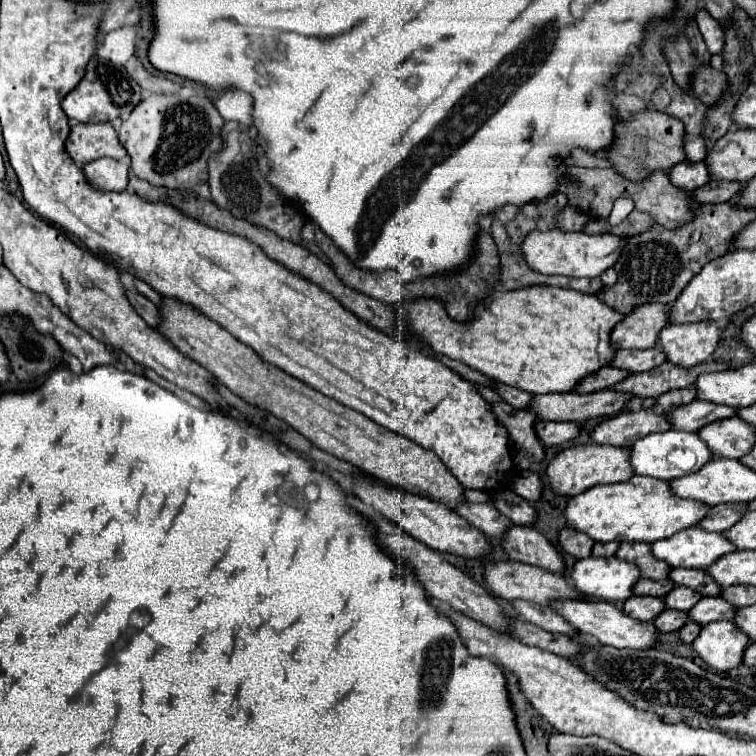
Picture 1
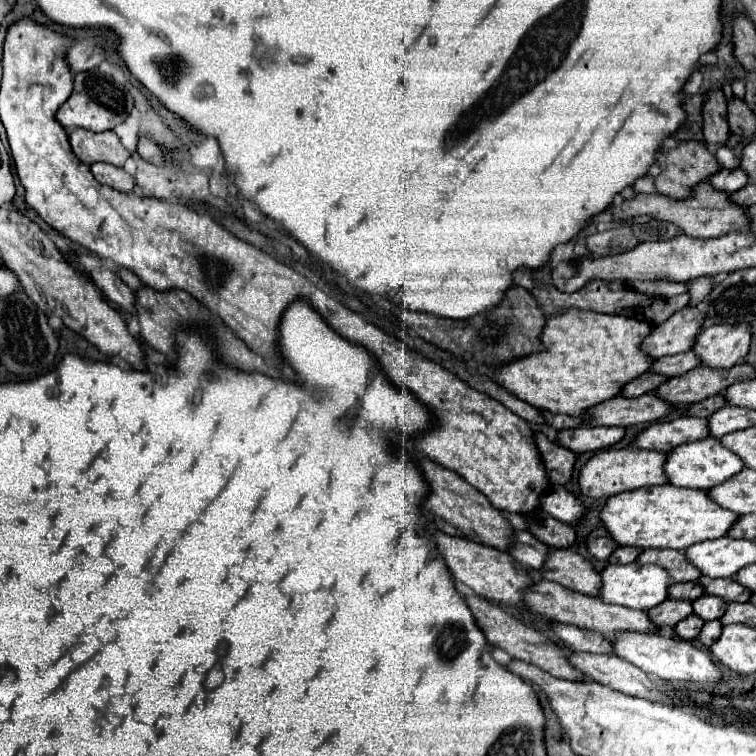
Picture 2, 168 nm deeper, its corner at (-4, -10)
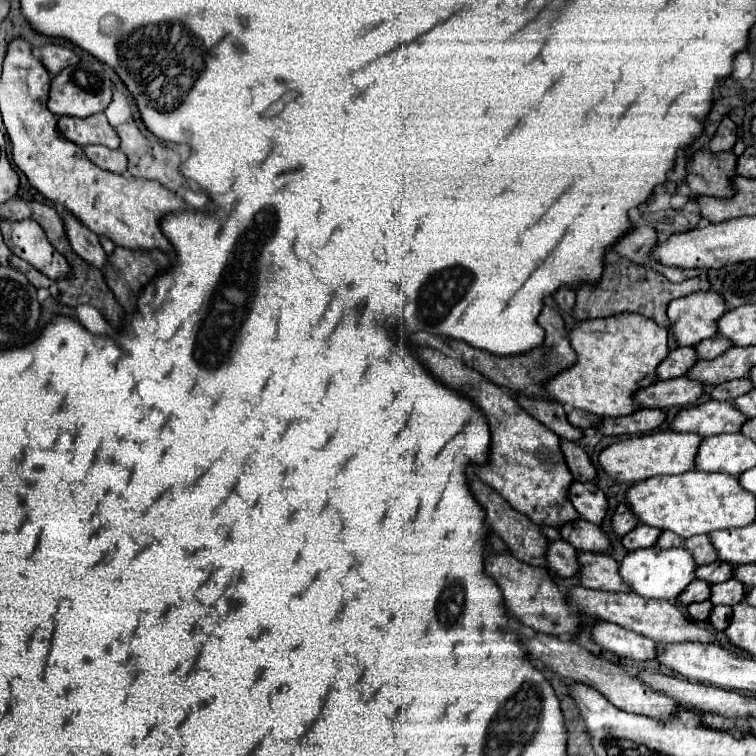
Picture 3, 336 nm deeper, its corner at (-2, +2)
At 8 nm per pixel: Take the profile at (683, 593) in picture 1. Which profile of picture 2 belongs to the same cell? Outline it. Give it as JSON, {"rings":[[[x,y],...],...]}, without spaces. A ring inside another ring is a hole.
{"rings":[[[704,594],[702,598],[694,600],[692,604],[694,604],[694,614],[698,614],[706,622],[722,618],[726,612],[726,602],[718,596],[710,596],[710,594]]]}

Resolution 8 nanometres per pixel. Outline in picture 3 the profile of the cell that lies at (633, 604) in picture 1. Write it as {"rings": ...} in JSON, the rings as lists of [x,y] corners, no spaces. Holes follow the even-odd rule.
{"rings":[[[694,580],[688,584],[688,588],[678,596],[678,604],[688,606],[692,602],[704,602],[708,600],[708,592],[710,592],[710,584],[704,584],[702,580]]]}

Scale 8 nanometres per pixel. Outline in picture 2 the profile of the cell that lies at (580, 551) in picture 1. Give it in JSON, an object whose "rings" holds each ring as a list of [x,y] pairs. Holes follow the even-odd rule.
{"rings":[[[596,528],[590,536],[588,536],[588,550],[590,554],[594,554],[598,560],[608,560],[610,552],[614,552],[614,548],[618,548],[614,544],[614,540],[610,542],[610,534],[606,534],[604,528]]]}

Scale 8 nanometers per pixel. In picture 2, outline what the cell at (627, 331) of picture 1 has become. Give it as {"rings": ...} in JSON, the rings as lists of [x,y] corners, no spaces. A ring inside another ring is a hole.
{"rings":[[[694,306],[678,310],[664,324],[656,326],[650,332],[650,336],[642,342],[642,350],[652,358],[662,358],[692,350],[694,340],[704,322],[706,314],[702,314]]]}

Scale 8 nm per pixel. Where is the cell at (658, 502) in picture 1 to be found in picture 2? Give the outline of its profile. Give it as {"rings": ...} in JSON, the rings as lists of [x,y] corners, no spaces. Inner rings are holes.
{"rings":[[[672,484],[648,486],[608,498],[602,514],[604,528],[620,546],[636,548],[688,548],[704,540],[728,536],[738,514],[716,504],[708,492],[678,488]]]}

